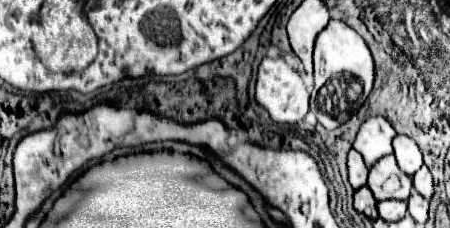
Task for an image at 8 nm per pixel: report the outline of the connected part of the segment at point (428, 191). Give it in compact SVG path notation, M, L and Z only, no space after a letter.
M425 165L413 175L413 187L415 187L425 199L431 199L431 195L433 195L433 177L431 177L431 171L429 171Z

